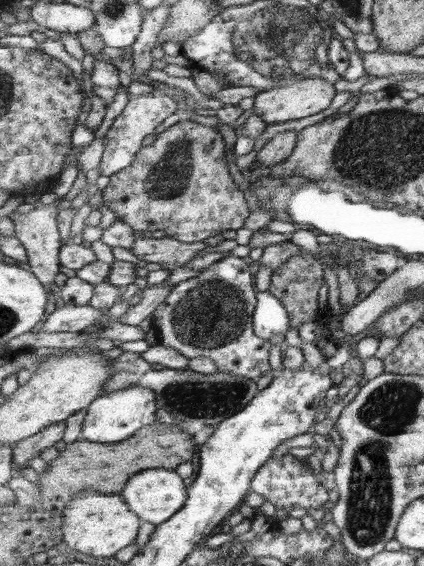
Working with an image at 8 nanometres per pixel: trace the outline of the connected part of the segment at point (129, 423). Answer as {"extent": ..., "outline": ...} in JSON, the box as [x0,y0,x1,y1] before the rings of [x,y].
{"extent":[82,387,158,443],"outline":[[[130,387],[98,397],[88,408],[82,433],[84,440],[96,443],[118,443],[135,436],[143,427],[158,423],[158,396],[150,388]]]}

